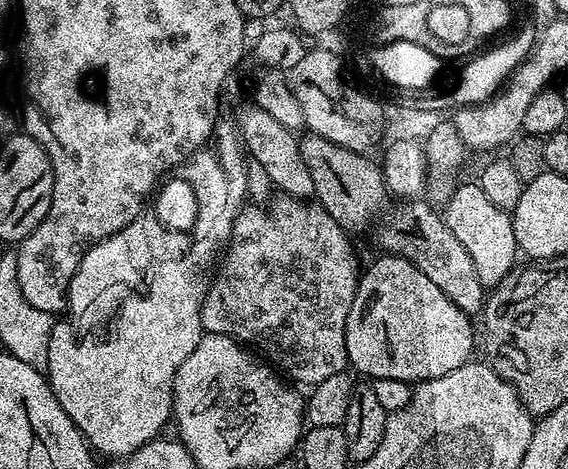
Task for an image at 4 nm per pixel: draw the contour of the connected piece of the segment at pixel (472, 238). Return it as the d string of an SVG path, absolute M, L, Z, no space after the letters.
M458 185L449 202L443 207L443 217L447 228L455 232L455 240L459 240L459 244L467 248L471 260L475 260L475 272L479 272L479 280L487 288L500 284L518 265L519 251L510 211L495 208L495 204L487 200L481 186Z

